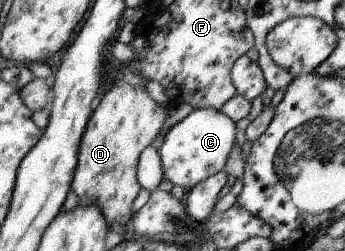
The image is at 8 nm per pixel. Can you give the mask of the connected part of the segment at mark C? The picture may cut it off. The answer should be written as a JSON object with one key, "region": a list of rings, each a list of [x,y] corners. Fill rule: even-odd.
{"region":[[[200,108],[175,124],[163,138],[159,149],[164,177],[173,185],[193,188],[211,175],[225,169],[236,144],[236,124],[216,108]]]}

